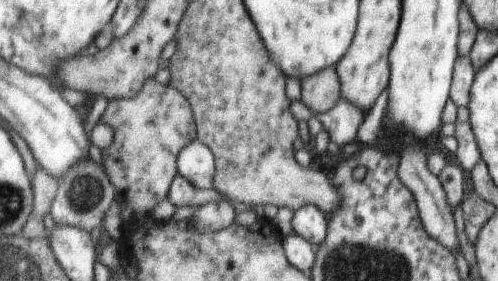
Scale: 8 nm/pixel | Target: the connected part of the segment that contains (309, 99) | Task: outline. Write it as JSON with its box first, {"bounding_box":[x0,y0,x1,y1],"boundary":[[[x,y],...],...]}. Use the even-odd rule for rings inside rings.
{"bounding_box":[302,67,341,113],"boundary":[[[334,67],[326,69],[317,76],[302,80],[303,101],[314,113],[327,113],[341,99],[340,83]]]}

